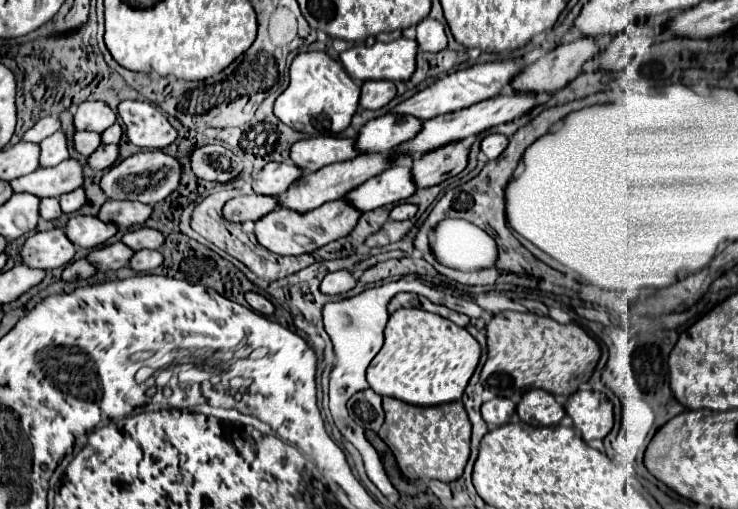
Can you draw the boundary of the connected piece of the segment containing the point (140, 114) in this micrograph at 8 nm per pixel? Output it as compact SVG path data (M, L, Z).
M123 100L117 106L117 116L123 122L123 132L127 140L139 148L161 150L177 138L177 132L169 124L165 114L149 102Z

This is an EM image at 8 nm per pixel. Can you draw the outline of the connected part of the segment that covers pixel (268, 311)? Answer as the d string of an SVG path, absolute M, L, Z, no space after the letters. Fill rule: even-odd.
M247 292L245 294L245 302L247 302L247 306L251 310L255 310L259 314L265 314L265 316L271 316L273 310L275 310L273 304L271 304L271 300L265 298L265 296L261 296L261 294L257 294L257 292Z

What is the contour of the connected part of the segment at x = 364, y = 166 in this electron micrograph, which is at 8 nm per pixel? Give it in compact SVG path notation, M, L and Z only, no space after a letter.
M357 156L357 158L347 160L347 162L323 166L317 172L309 172L305 176L297 178L295 184L291 184L291 188L287 188L285 194L277 196L277 206L293 210L293 212L309 212L313 208L319 208L325 202L339 200L341 196L347 194L347 190L363 184L365 180L369 180L375 174L379 174L381 170L385 170L383 168L383 156Z

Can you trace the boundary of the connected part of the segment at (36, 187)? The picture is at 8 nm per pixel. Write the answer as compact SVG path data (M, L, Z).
M65 160L53 168L39 168L27 176L11 180L13 192L27 192L37 198L59 198L79 186L83 186L83 166L77 160Z

